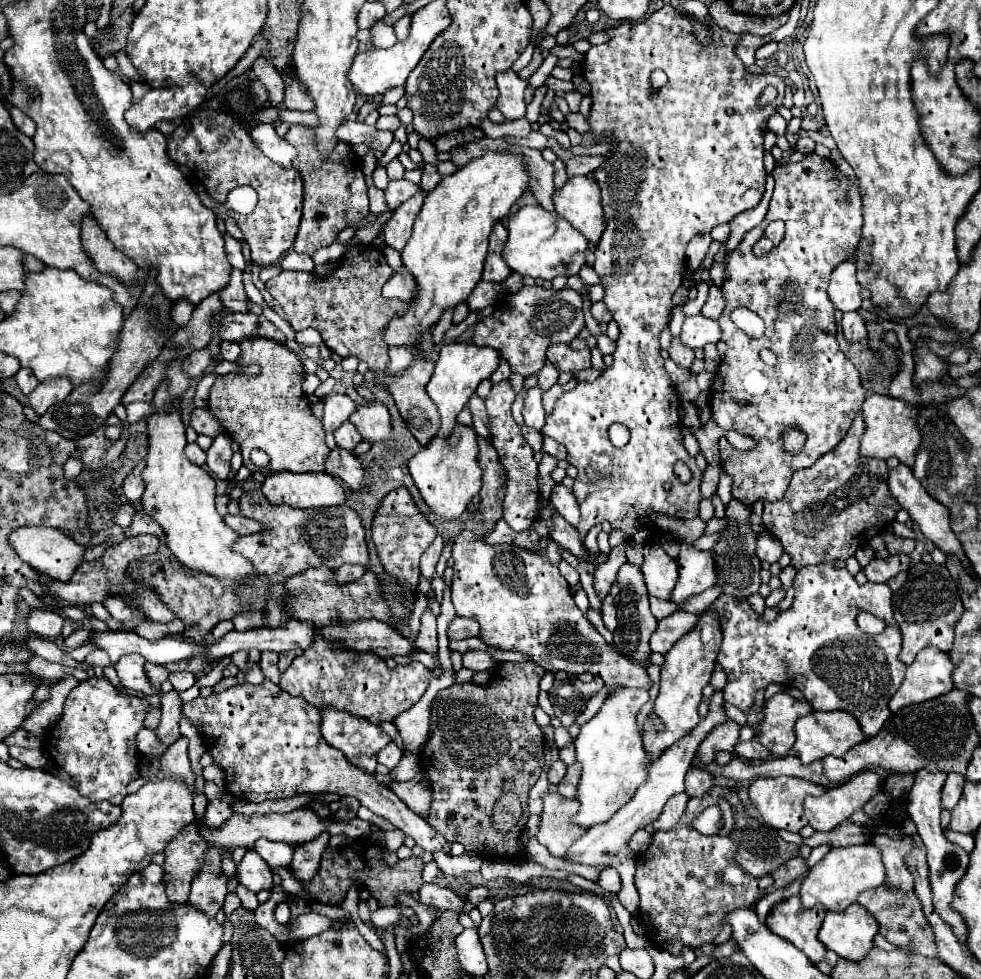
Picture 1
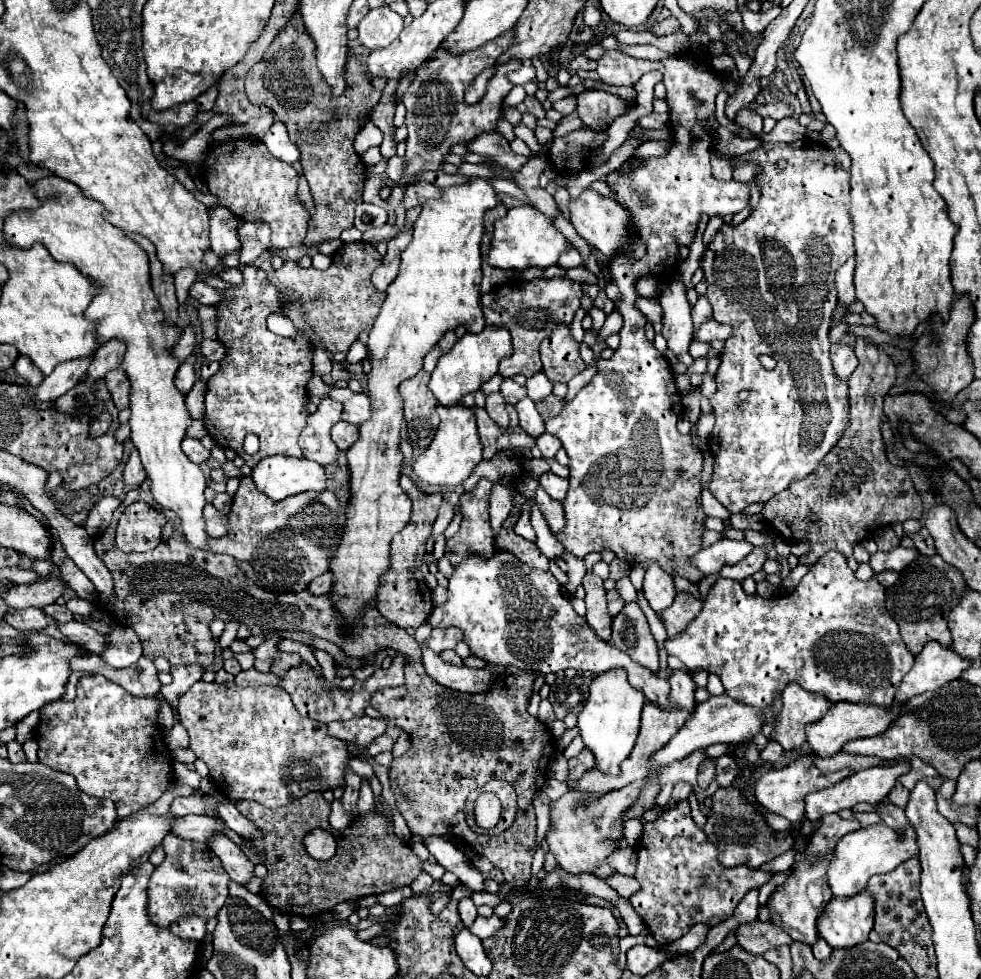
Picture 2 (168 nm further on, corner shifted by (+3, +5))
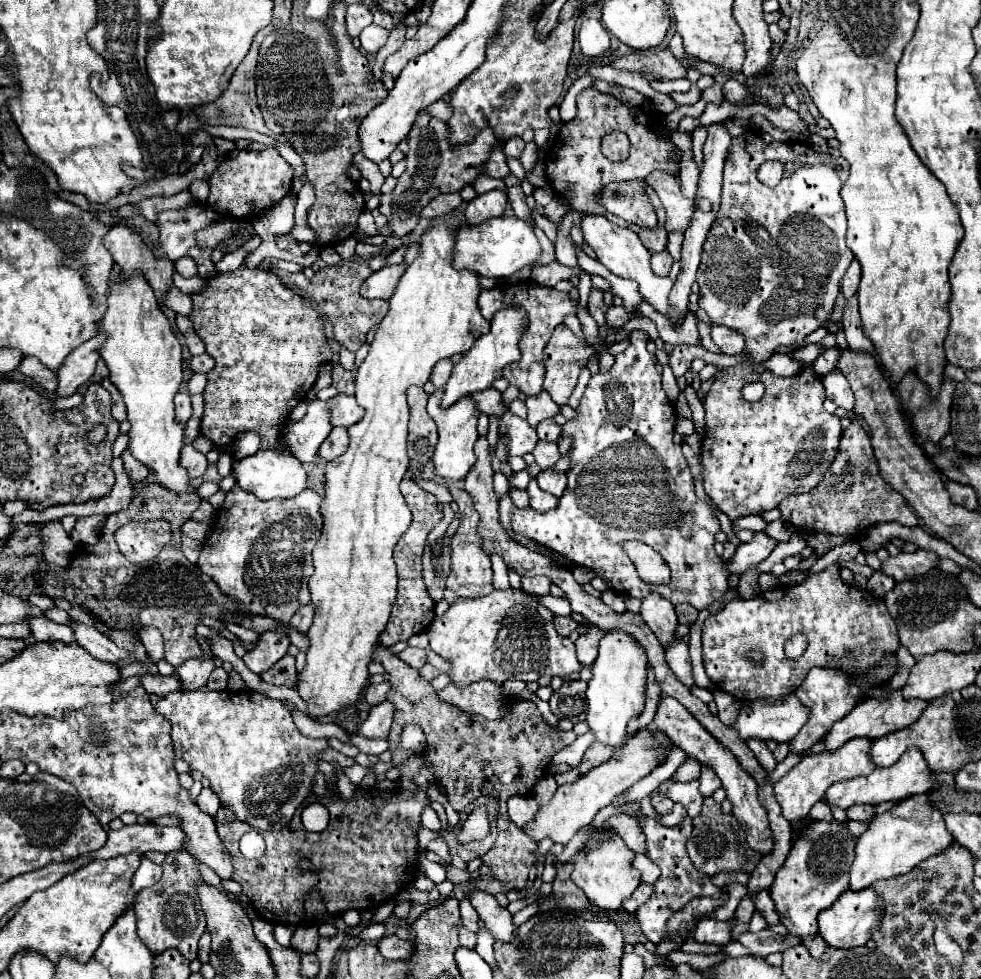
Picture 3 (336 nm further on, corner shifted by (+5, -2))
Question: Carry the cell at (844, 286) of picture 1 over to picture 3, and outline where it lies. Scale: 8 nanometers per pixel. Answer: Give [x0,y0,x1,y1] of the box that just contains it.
[841,260,861,298]

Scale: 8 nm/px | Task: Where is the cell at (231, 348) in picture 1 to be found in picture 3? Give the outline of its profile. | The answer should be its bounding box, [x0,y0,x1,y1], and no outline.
[191,354,215,372]

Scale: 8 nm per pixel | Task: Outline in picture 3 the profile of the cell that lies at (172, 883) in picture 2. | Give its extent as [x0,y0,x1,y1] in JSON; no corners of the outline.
[137,850,205,958]

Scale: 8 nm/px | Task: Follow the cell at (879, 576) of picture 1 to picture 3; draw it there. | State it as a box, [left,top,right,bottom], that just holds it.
[881,550,937,582]

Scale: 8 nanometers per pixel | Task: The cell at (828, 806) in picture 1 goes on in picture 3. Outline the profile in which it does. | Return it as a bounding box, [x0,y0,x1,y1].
[823,748,937,810]

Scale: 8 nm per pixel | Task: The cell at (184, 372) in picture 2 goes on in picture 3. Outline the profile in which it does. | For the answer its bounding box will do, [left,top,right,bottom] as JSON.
[175,392,191,422]

